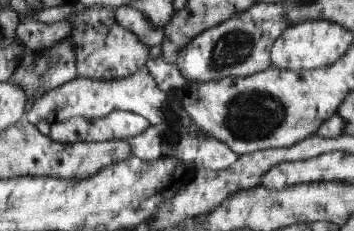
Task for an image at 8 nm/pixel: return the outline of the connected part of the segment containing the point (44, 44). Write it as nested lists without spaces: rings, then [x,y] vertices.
[[[27,19],[19,23],[16,38],[19,38],[25,46],[39,52],[67,38],[72,29],[70,26],[71,23],[67,19],[53,22],[53,24]]]

